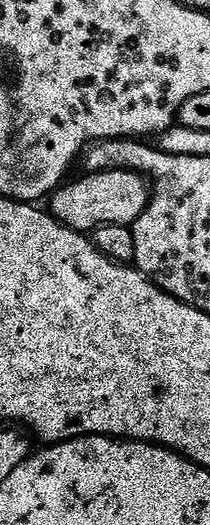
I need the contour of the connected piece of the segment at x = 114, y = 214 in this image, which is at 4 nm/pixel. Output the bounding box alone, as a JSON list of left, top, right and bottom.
[49,168,149,232]

